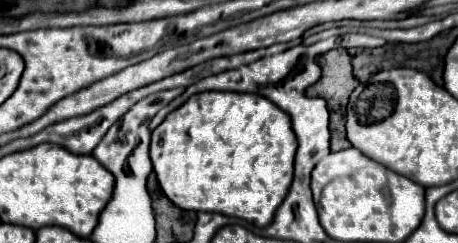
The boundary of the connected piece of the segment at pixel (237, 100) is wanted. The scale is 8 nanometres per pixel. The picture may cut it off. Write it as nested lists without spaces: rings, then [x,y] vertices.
[[[197,93],[171,111],[151,135],[153,171],[171,203],[183,211],[211,211],[245,219],[257,227],[267,227],[273,221],[277,207],[289,191],[295,149],[289,115],[269,99],[253,93]]]

